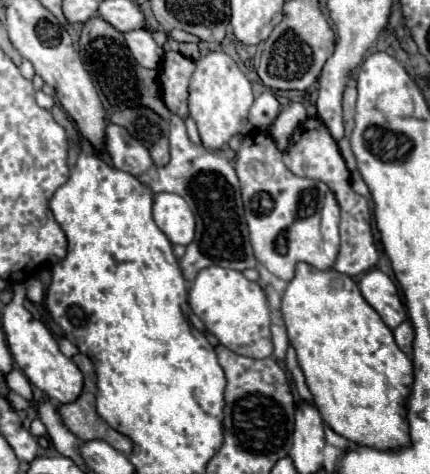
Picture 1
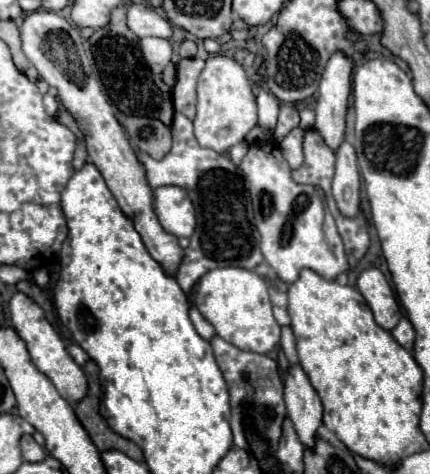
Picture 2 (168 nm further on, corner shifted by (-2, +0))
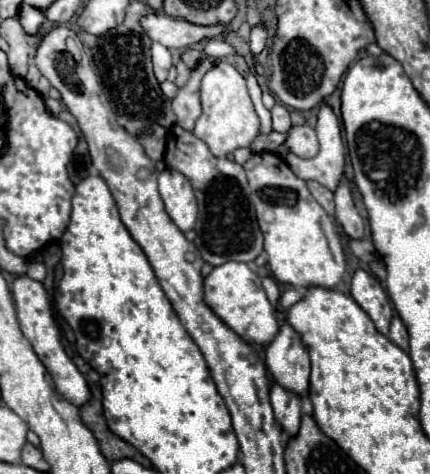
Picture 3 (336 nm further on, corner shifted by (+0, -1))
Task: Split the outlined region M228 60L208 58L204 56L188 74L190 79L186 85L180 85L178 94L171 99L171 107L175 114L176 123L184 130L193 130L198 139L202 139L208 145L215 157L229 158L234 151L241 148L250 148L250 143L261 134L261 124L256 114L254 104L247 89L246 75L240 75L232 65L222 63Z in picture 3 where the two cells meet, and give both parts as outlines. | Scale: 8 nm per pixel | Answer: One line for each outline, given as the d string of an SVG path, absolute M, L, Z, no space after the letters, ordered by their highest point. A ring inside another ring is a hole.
M204 56L198 66L189 71L190 79L188 79L188 83L184 87L183 84L180 85L178 94L174 99L171 99L171 107L176 119L175 125L182 127L184 130L193 130L196 120L200 118L202 113L201 82L213 64L214 59Z
M218 59L214 61L201 82L200 98L202 113L200 118L196 120L193 128L194 135L198 139L202 139L208 145L210 151L215 157L229 158L233 156L234 151L241 148L250 148L250 143L256 139L257 135L261 134L261 124L258 115L256 114L254 104L252 103L250 94L247 89L246 75L240 75L232 65L222 63L228 60Z

